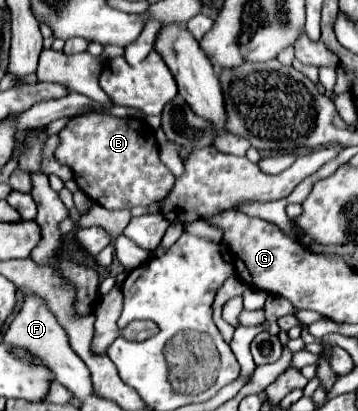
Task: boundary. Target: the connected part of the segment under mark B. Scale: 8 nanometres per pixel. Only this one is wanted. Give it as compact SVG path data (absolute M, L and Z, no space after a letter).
M81 114L73 118L61 132L61 144L55 152L57 160L63 164L69 164L75 182L79 188L97 204L105 206L107 210L123 210L123 208L133 208L133 206L147 206L155 200L163 200L173 184L175 176L169 172L169 168L159 160L159 144L155 140L153 128L139 120L139 118L115 118L111 114Z

